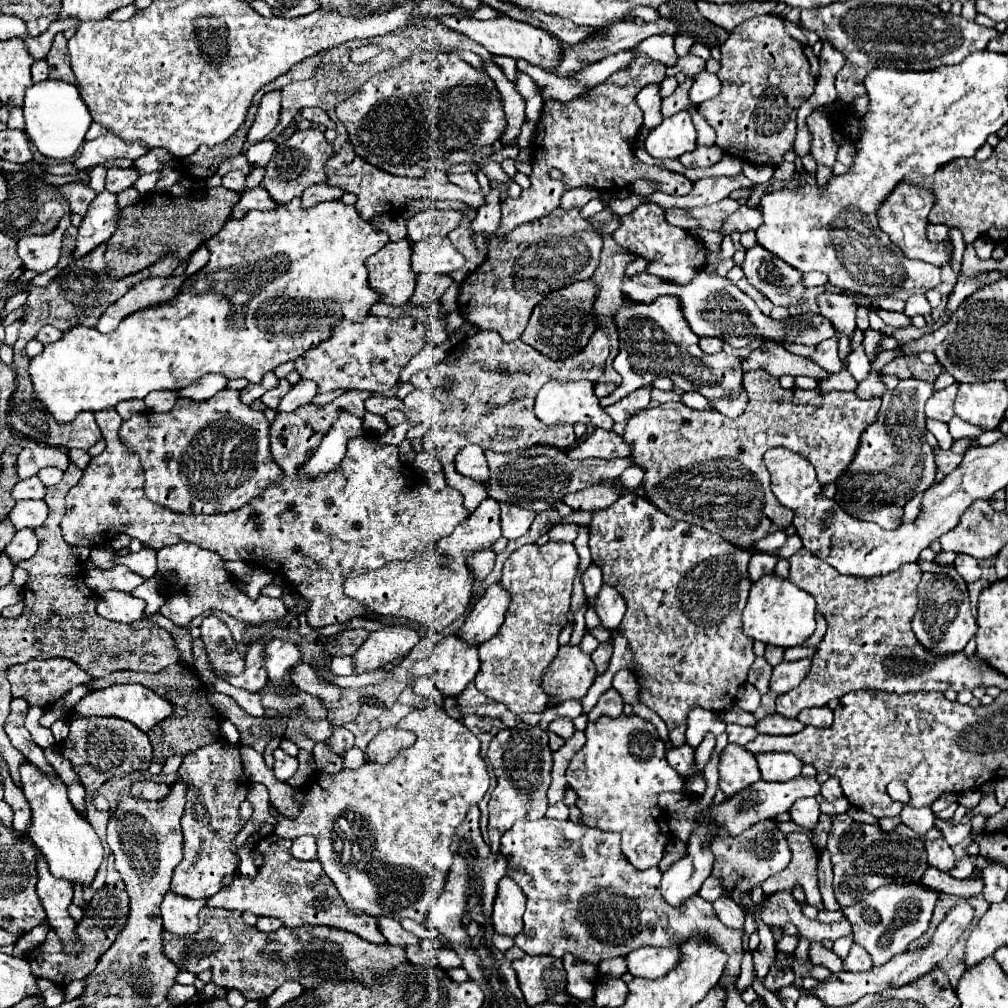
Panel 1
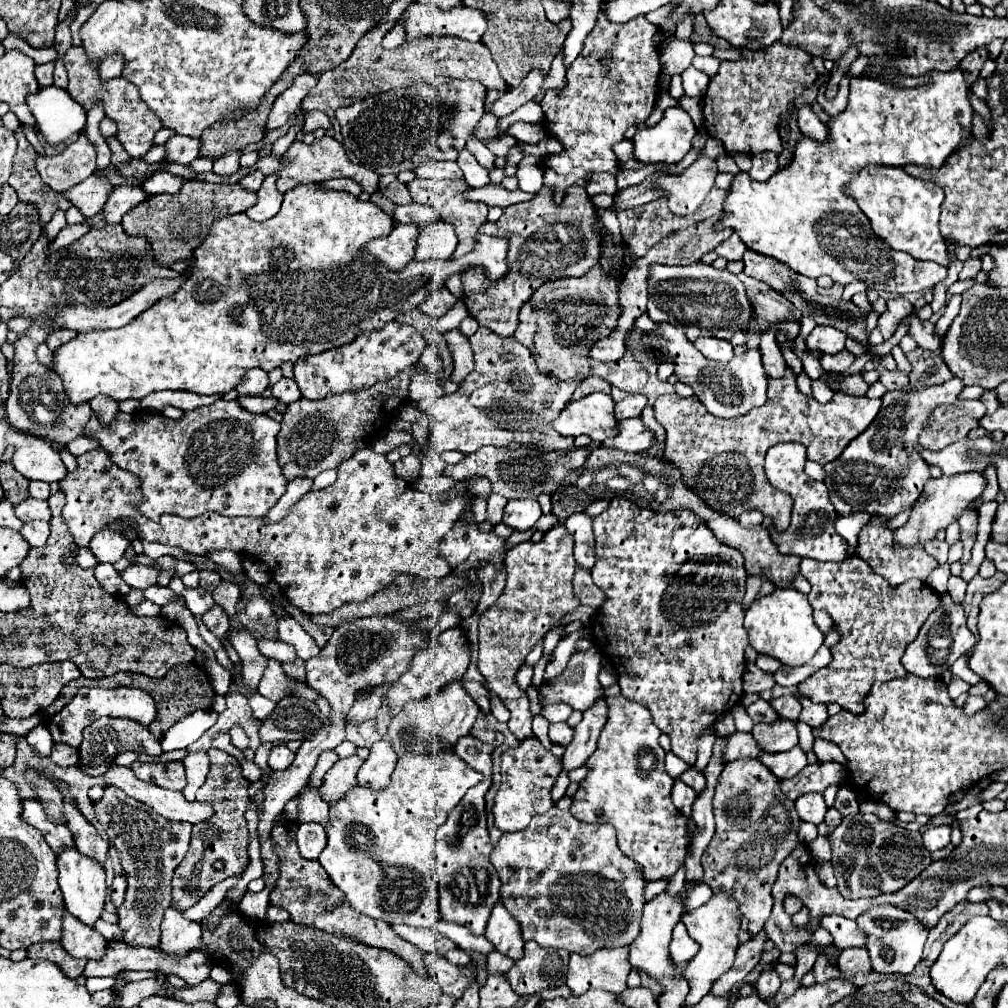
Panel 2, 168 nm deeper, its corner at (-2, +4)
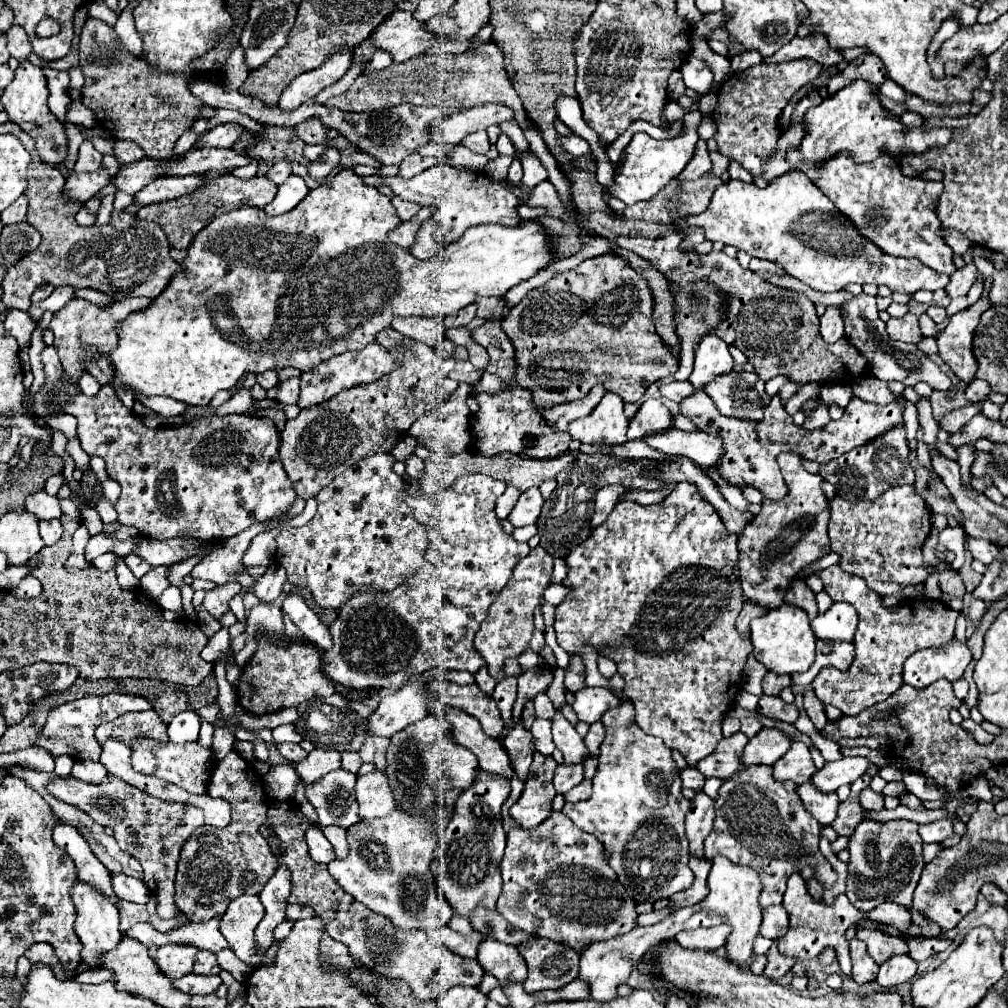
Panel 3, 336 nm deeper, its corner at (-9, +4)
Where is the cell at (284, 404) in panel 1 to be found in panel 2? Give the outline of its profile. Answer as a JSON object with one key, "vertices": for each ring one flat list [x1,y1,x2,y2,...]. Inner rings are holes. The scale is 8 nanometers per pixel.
{"vertices":[[239,397,239,403,251,411,251,413,269,413,271,409,277,409,279,401,275,397]]}

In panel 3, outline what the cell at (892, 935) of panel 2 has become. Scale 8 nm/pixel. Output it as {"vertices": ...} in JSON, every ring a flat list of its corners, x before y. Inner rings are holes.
{"vertices":[[896,955,880,965,880,973,876,981,884,989,894,989,896,985,910,981,916,975,916,969,918,969,918,963,912,957]]}

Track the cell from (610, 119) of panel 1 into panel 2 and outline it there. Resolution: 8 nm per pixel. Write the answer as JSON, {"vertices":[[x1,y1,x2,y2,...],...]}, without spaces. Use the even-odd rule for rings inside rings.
{"vertices":[[599,15,583,43,581,55,567,69,567,85,559,91,551,89,543,97,543,127,563,143,561,153,543,159,545,187,551,191,555,203,563,199,569,187,585,187,593,173,607,171,617,175,621,171,613,145,623,139,629,125,643,123,655,109,657,77,661,71,659,49,651,45,655,33,655,25,643,17,617,25]]}

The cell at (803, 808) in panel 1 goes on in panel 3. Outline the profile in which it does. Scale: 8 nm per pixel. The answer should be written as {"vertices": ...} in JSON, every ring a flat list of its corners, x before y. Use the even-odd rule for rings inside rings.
{"vertices":[[804,783,798,787,798,795,804,807,818,819,820,825,830,825,836,819,836,811,840,803,836,793,824,793,818,791,812,783]]}

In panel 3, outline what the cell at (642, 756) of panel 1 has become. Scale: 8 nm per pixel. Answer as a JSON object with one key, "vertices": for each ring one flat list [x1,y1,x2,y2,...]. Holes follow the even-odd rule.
{"vertices":[[624,701,620,707,608,711,602,717,602,723,606,727,606,739,600,745,600,763,596,775,592,777,592,797,582,803,566,803,562,813,570,817,572,823,576,823,580,829,596,835,600,843,604,843,610,867,616,871,618,881,626,887,626,891,630,891,630,897,636,903,654,903,662,897,672,897,674,893,690,887,694,881,694,873,688,867,688,839,684,833,684,817,688,813,690,801,682,795,682,779,672,759,672,751,664,747,662,739,646,735,634,723,632,701],[650,827,652,837,636,837,638,829]]}

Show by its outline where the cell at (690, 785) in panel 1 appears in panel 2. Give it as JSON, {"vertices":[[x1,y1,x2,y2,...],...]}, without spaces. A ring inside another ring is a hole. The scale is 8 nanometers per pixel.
{"vertices":[[675,779,675,785,673,785,673,795,671,795,673,803,689,817,691,815,691,807,697,799,697,791,691,789,687,783,683,783,681,779]]}

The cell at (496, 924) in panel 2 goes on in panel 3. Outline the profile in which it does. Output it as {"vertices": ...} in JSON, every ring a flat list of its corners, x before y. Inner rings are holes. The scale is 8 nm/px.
{"vertices":[[488,937,478,947,476,961,482,965,484,973,490,973,498,979,498,985,504,987,510,981,522,983,526,979,526,963,514,945,498,943]]}

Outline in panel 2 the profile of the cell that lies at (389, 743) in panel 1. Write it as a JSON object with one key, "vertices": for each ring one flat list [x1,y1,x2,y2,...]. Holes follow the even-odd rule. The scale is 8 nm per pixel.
{"vertices":[[385,739,373,743,373,747,369,751,371,751,369,757,365,759,363,767,357,773,357,783,367,785,371,789,383,789,389,785,391,773,393,773,399,757,395,755,391,743]]}

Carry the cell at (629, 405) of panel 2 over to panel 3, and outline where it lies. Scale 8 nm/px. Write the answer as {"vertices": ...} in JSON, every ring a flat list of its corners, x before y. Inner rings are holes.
{"vertices":[[646,399,642,403,640,411,630,421,628,439,636,441,646,435,652,435,658,431,668,431,668,429,674,429,674,419,672,419,670,411,662,405,660,399]]}

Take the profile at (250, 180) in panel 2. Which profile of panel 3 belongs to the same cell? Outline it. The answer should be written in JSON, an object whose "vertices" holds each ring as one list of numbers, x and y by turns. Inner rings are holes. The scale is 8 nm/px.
{"vertices":[[282,161,282,163,272,165,272,169,268,171,266,177,268,177,270,181,274,181,276,185,282,185,290,175,292,175,292,167,290,167,286,161]]}

